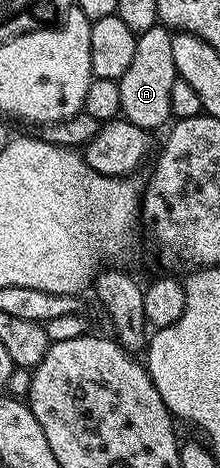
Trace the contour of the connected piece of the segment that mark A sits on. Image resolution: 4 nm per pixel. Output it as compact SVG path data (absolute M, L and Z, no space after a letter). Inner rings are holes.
M161 23L138 34L136 56L133 57L128 71L124 71L124 75L117 80L120 87L121 116L147 131L155 131L162 124L165 126L172 117L172 83L180 80L172 56L173 38L174 33Z

